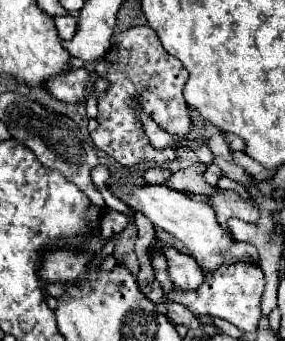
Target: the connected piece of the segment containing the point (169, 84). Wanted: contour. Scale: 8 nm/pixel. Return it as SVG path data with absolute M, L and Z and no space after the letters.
M131 27L115 35L113 45L97 65L97 77L109 83L109 89L97 95L99 115L97 129L91 131L91 139L97 149L105 151L123 167L163 167L165 163L175 161L179 155L179 145L167 149L155 149L139 123L139 113L147 113L163 131L177 139L187 139L193 129L193 121L189 117L189 107L183 97L183 87L187 83L187 71L181 61L165 53L157 33L149 27Z

